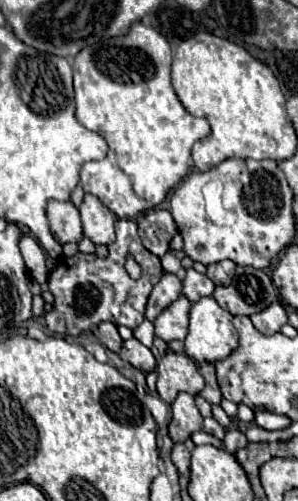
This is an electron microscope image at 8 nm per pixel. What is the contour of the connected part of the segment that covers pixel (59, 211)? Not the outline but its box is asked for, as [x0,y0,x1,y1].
[47,201,83,245]

